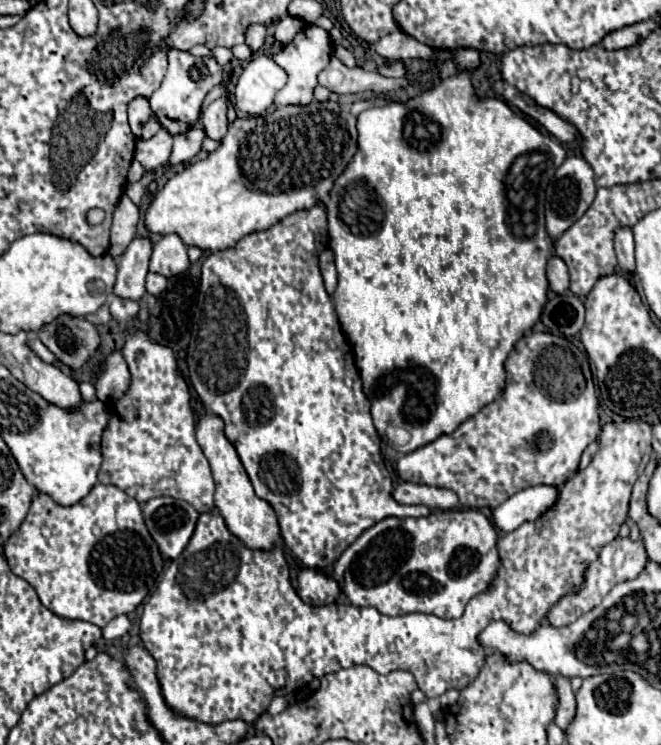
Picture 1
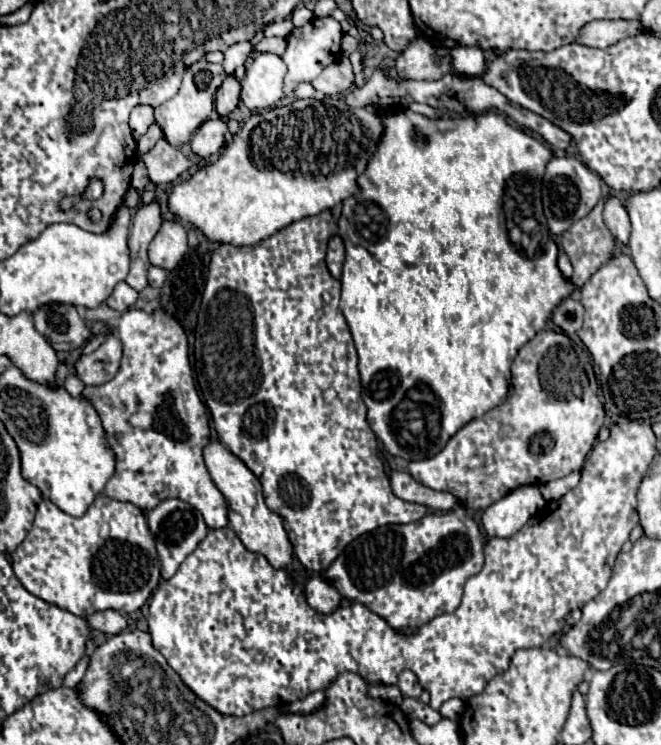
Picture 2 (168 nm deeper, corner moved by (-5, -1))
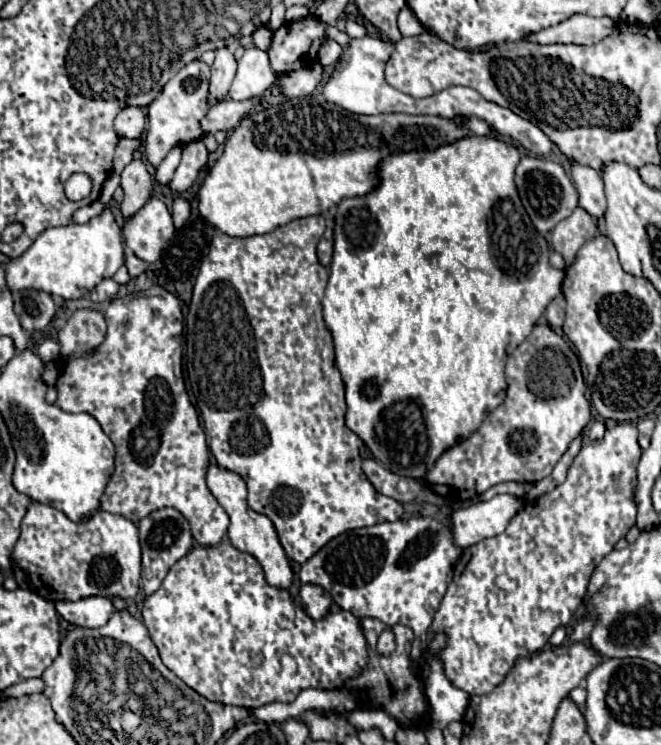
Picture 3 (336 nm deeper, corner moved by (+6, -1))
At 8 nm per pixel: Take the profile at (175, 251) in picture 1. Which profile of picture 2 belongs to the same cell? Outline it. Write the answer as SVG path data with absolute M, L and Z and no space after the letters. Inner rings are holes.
M163 222L161 230L149 244L149 260L153 266L173 270L187 254L187 230L179 222Z

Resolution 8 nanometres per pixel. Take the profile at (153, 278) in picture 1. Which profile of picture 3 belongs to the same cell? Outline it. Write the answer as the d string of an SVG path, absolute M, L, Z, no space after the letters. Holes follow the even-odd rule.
M126 248L126 268L128 268L128 274L130 274L132 278L136 278L138 274L142 274L142 272L146 270L146 262L140 260L140 258L136 258L134 252Z

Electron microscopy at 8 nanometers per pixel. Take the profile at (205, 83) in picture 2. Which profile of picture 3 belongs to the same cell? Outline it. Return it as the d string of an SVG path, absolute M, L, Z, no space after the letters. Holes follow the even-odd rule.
M194 60L186 64L176 76L168 80L164 90L154 98L148 106L148 126L144 136L144 156L152 166L158 166L166 154L174 146L184 146L194 140L204 138L200 120L208 112L208 82L210 82L210 66L202 60Z

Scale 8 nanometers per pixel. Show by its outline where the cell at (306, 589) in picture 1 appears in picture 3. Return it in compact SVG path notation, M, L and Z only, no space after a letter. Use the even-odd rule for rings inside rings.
M304 584L300 588L300 598L302 598L302 608L312 620L324 618L332 604L330 594L322 586L316 586L316 584Z

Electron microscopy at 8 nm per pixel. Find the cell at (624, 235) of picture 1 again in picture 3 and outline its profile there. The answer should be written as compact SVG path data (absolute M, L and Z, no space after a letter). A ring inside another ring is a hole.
M570 160L570 178L576 184L580 194L580 206L594 218L604 216L604 184L600 182L600 174L584 166L580 162Z

